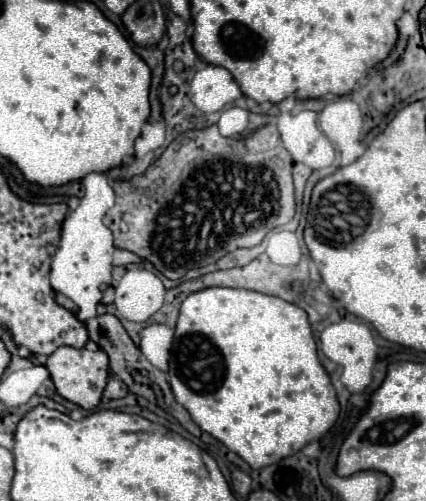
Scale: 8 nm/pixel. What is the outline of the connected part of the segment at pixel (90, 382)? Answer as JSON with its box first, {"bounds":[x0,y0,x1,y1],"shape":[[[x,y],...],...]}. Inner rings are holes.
{"bounds":[46,347,110,409],"shape":[[[60,347],[56,353],[48,355],[46,359],[46,369],[50,371],[50,377],[56,385],[56,391],[80,405],[82,409],[94,409],[98,403],[100,403],[100,397],[102,397],[102,391],[106,387],[106,381],[110,377],[110,371],[108,371],[108,355],[100,349],[96,351],[88,351],[88,349],[72,349],[72,347]]]}

